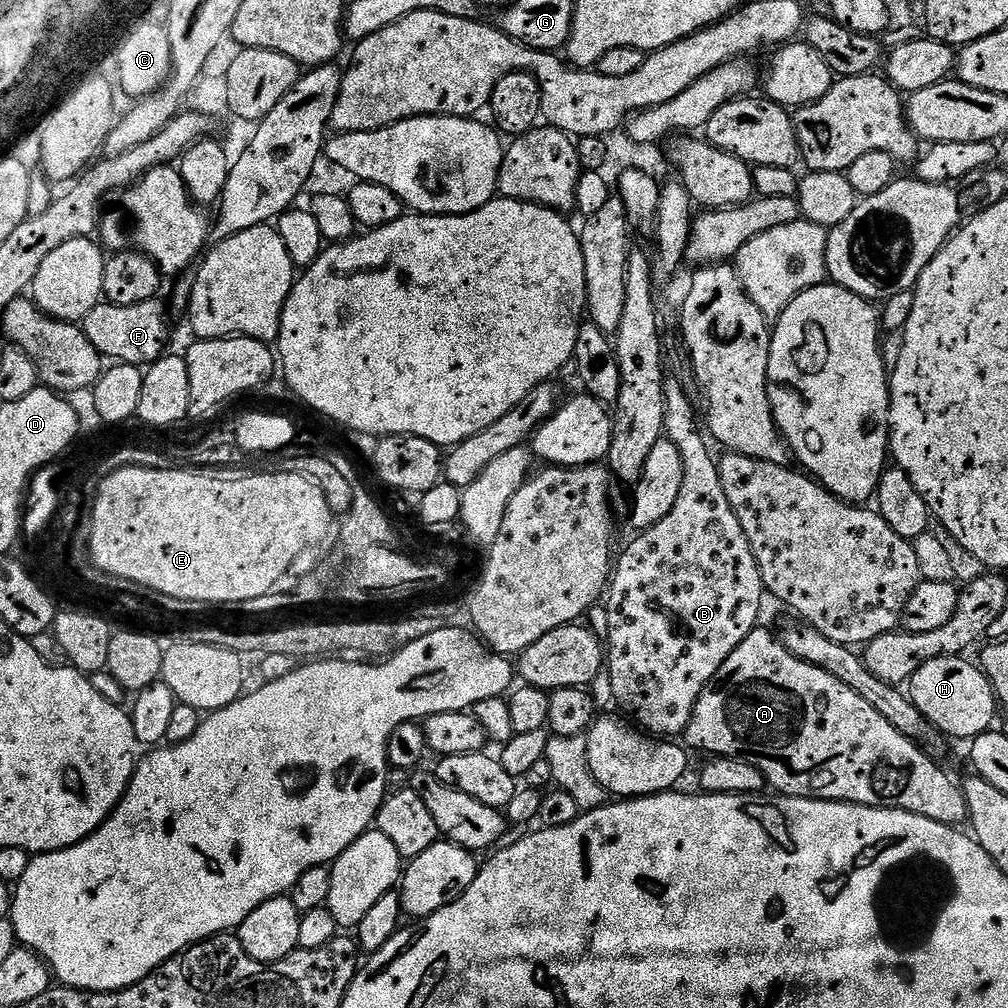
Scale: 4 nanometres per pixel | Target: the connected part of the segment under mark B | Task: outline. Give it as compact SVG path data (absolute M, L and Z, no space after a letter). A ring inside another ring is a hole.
M665 379L664 382L664 436L674 446L678 446L678 454L682 454L682 491L678 494L678 502L674 502L674 510L662 518L654 526L643 529L628 544L628 549L624 553L619 553L614 564L614 571L610 576L610 583L606 589L606 601L608 600L608 640L606 636L606 677L608 684L612 687L612 694L617 704L626 712L624 713L631 721L634 721L643 731L658 738L672 738L681 735L689 724L693 716L693 708L701 696L702 690L718 674L722 662L734 654L751 632L761 623L760 611L764 608L766 601L766 589L762 582L762 574L758 570L758 562L750 550L750 542L742 530L742 522L738 522L738 514L734 514L734 506L730 506L730 498L726 498L726 489L722 486L720 477L720 465L717 457L712 457L712 452L708 449L710 440L702 431L702 424L696 421L696 408L692 405L692 400L688 397L688 392L684 389L684 384L680 380Z

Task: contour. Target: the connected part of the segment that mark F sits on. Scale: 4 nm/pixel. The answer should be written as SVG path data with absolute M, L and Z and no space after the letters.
M163 299L138 302L138 306L118 306L101 302L86 314L82 327L86 338L100 352L101 357L112 362L147 366L165 355L168 344L168 316L164 313Z

